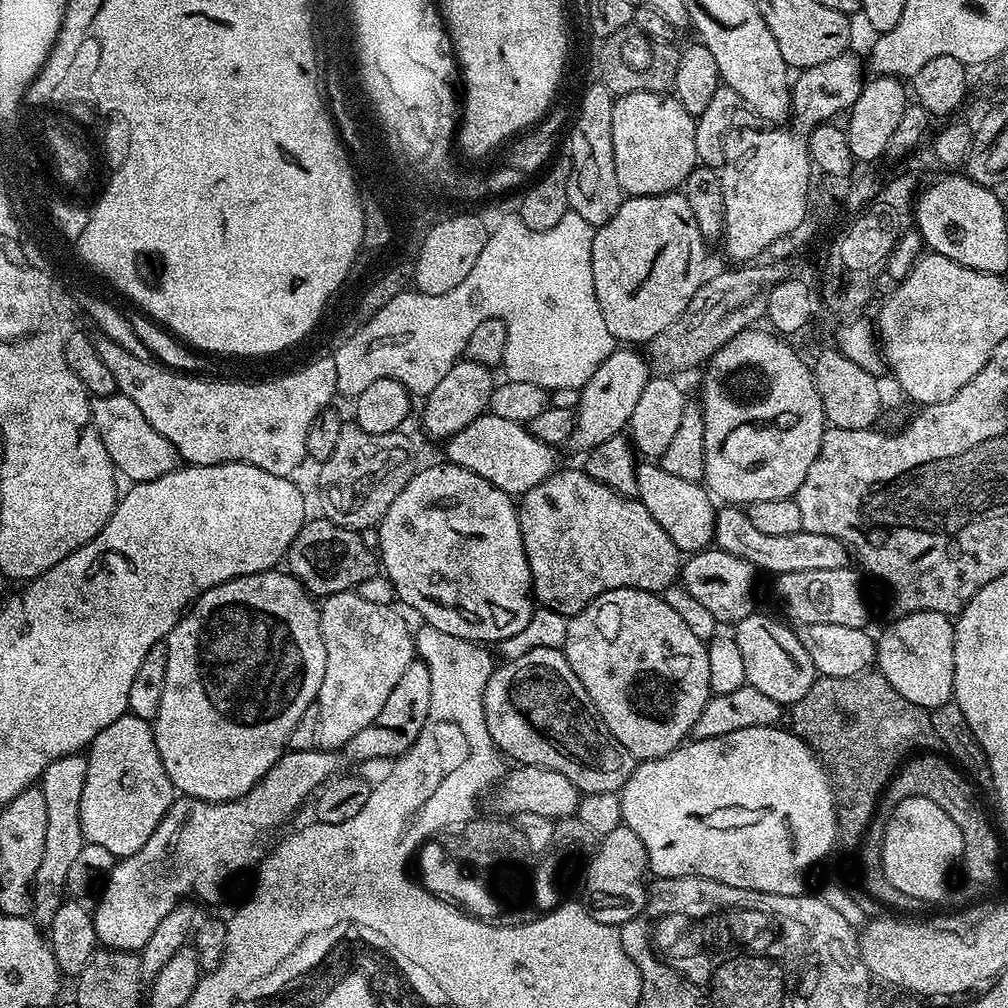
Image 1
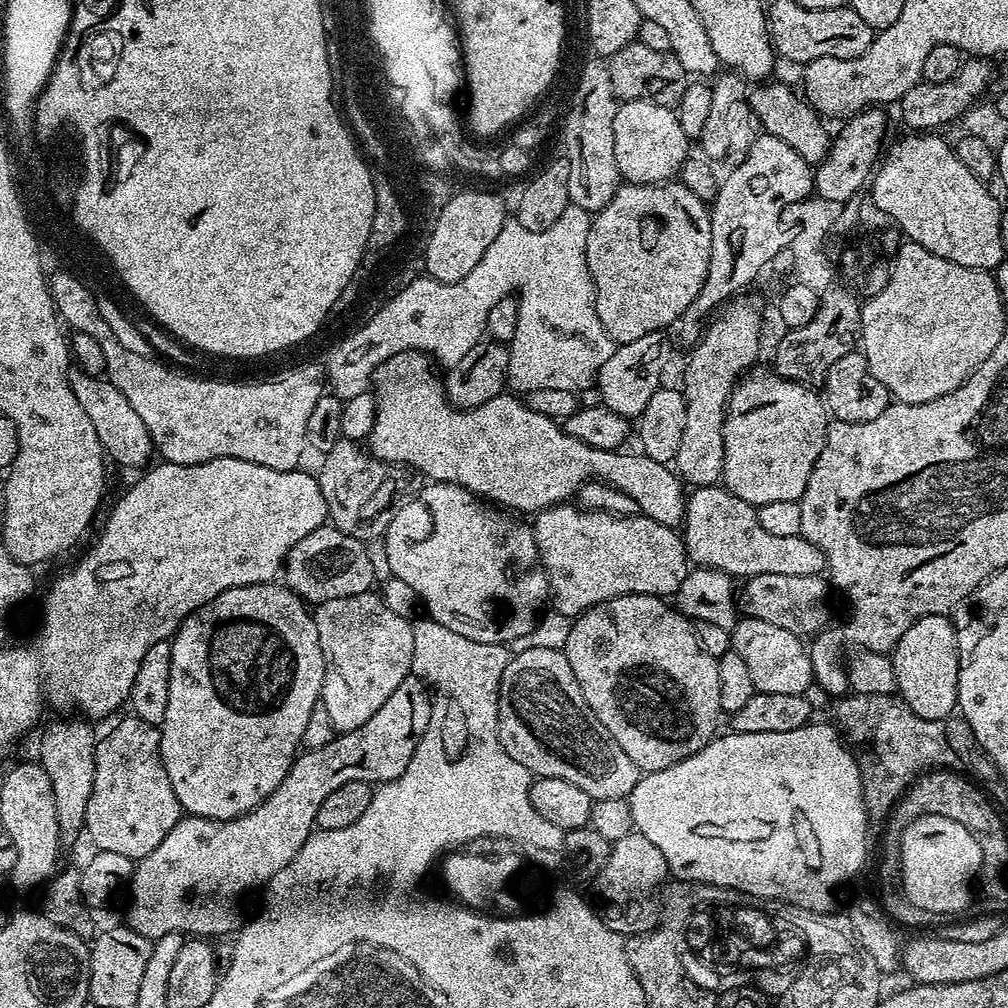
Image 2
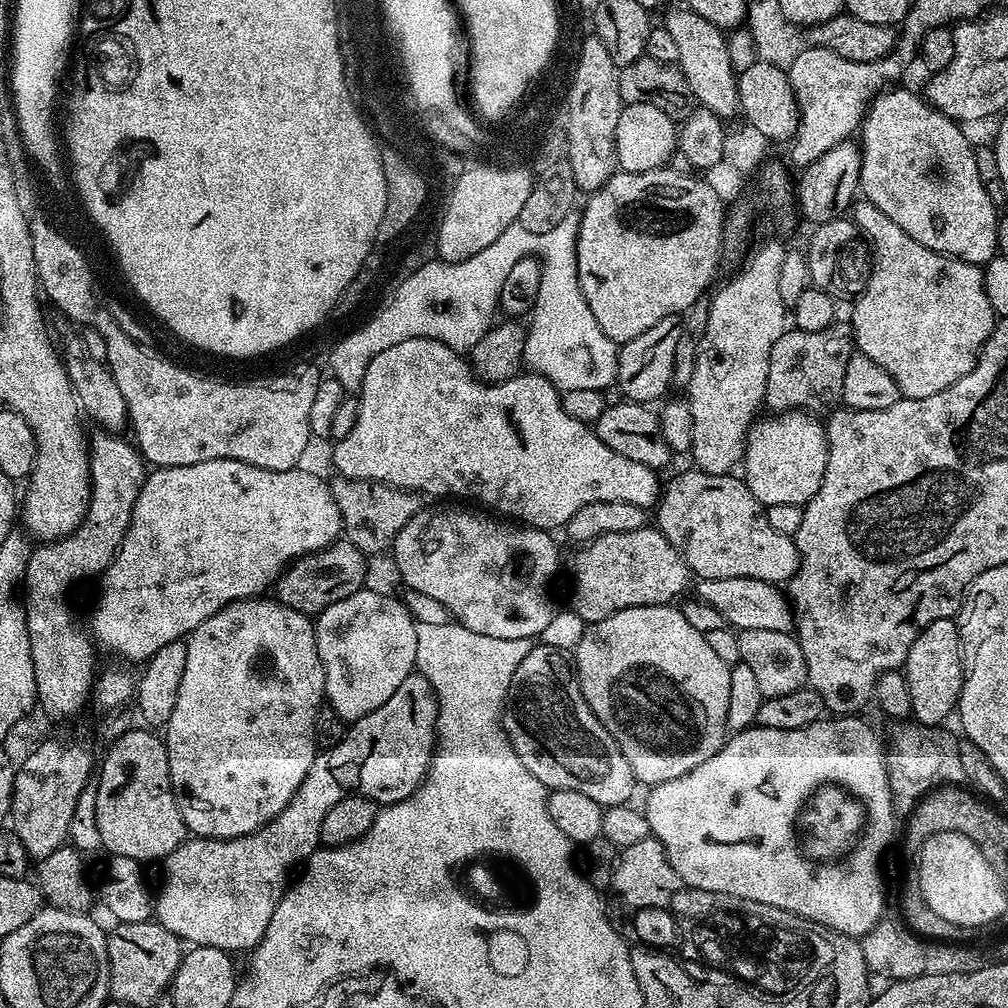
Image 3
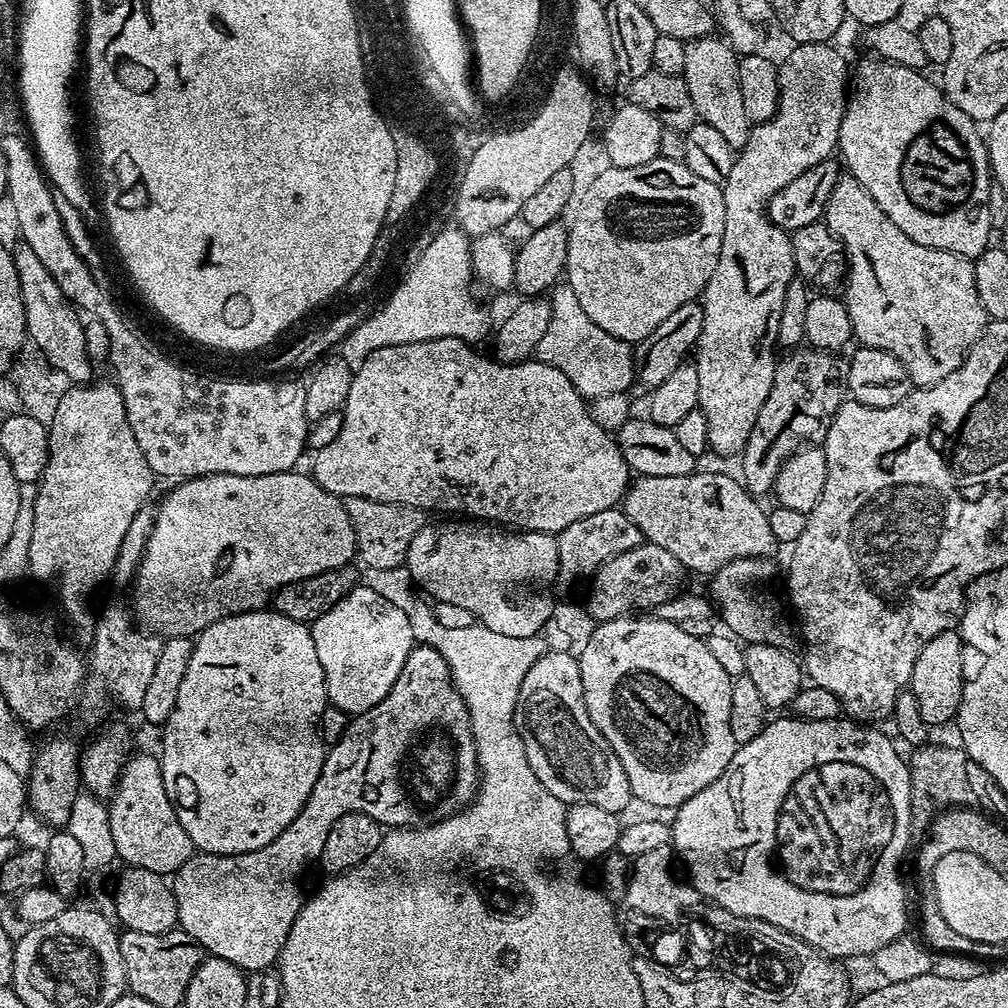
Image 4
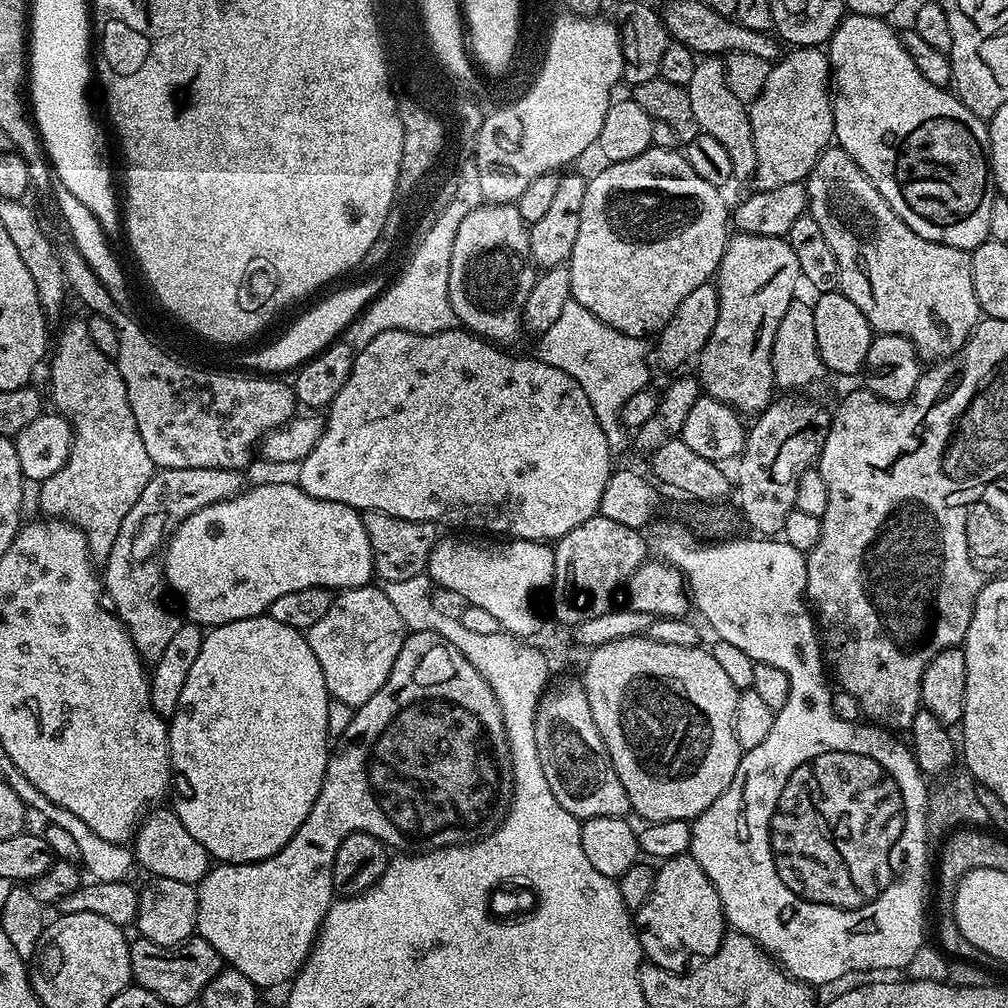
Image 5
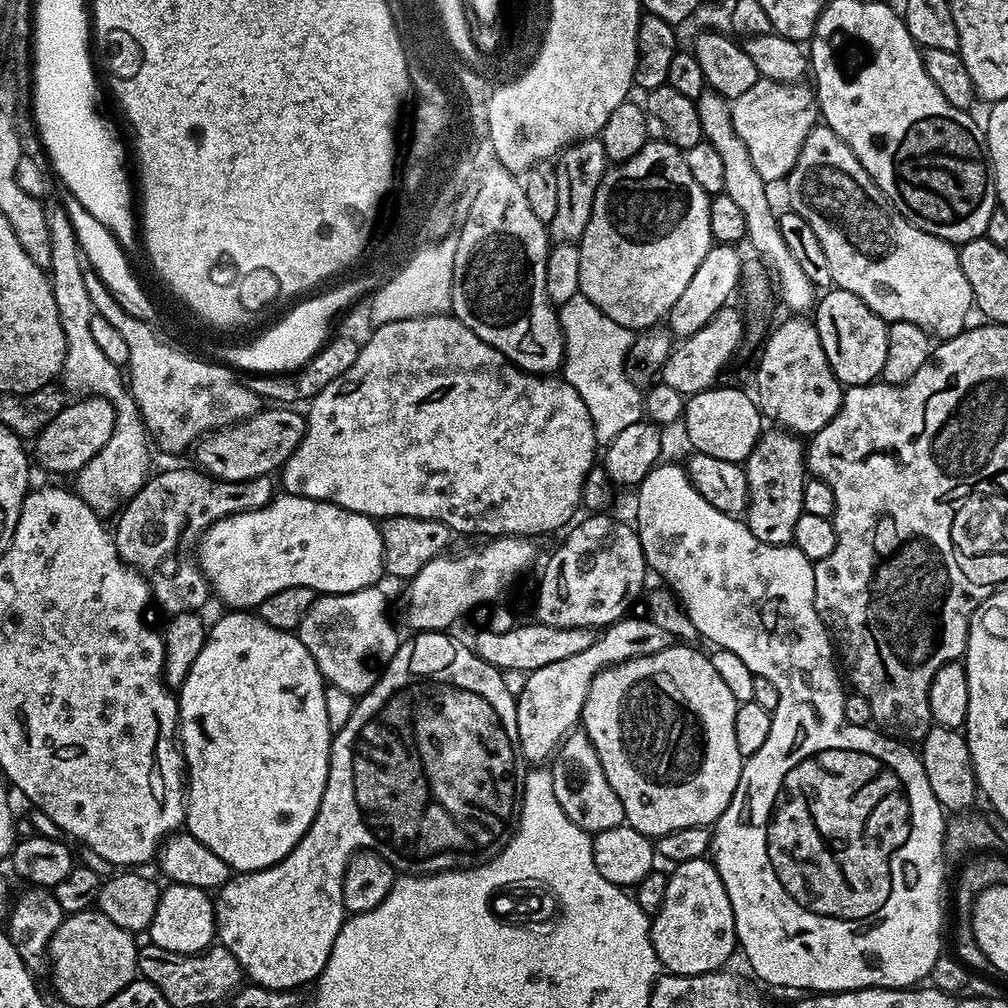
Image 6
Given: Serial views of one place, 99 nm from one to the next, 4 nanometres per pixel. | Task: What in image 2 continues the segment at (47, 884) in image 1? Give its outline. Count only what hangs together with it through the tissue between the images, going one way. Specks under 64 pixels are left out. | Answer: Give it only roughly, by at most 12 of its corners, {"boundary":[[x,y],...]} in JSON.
{"boundary":[[56,720],[40,740],[65,841],[84,832],[98,732]]}

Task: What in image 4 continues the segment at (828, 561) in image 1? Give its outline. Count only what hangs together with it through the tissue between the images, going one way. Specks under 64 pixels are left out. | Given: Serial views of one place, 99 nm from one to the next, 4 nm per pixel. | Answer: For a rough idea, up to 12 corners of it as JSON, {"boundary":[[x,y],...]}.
{"boundary":[[636,476],[647,543],[705,578],[777,551],[737,477]]}

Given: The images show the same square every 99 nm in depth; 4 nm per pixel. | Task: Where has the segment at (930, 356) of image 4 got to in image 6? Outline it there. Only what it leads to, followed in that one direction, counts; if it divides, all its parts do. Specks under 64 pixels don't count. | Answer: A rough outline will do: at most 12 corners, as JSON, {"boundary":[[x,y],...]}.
{"boundary":[[817,126],[786,177],[835,287],[945,341],[974,305],[918,230]]}

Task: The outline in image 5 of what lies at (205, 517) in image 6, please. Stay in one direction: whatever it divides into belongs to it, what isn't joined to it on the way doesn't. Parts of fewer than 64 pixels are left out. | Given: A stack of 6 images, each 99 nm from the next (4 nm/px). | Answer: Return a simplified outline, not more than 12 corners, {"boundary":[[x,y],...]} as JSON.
{"boundary":[[161,468],[122,521],[102,592],[146,662],[181,613],[158,557],[190,514],[246,487],[234,468]]}

